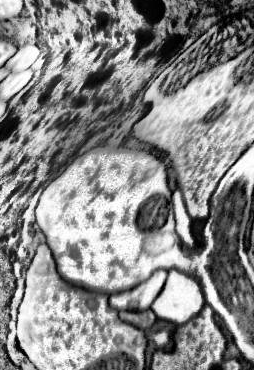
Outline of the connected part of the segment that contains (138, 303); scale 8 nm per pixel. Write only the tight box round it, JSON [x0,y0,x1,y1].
[110,271,166,311]

